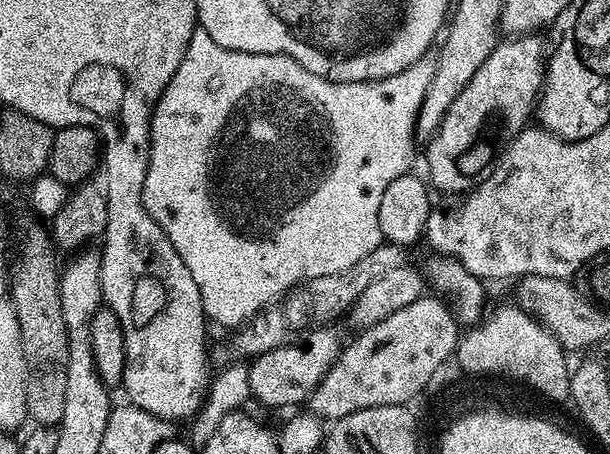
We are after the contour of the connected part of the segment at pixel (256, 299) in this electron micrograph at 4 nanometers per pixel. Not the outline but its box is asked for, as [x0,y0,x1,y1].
[142,26,434,330]

